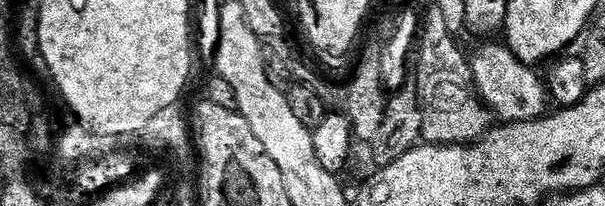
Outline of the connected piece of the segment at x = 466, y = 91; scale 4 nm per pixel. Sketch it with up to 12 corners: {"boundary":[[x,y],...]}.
{"boundary":[[455,37],[420,46],[420,137],[480,141],[494,118]]}

